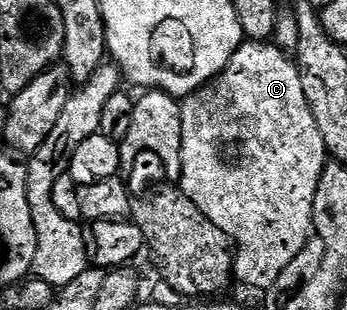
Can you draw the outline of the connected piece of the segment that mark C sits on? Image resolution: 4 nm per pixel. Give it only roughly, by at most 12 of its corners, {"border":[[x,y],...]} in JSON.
{"border":[[243,42],[181,106],[184,196],[266,289],[327,146],[301,73]]}

